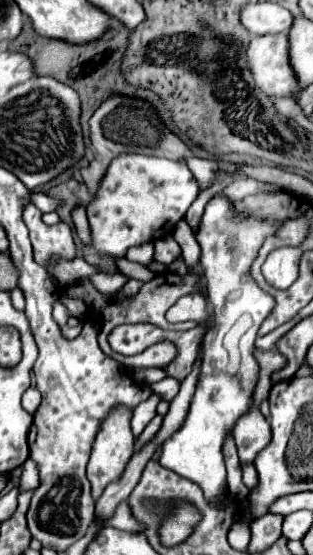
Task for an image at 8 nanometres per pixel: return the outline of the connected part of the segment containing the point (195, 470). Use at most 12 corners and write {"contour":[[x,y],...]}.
{"contour":[[228,221],[194,235],[216,319],[162,467],[224,507],[222,445],[252,407],[254,339],[274,299],[248,275],[276,223]]}

